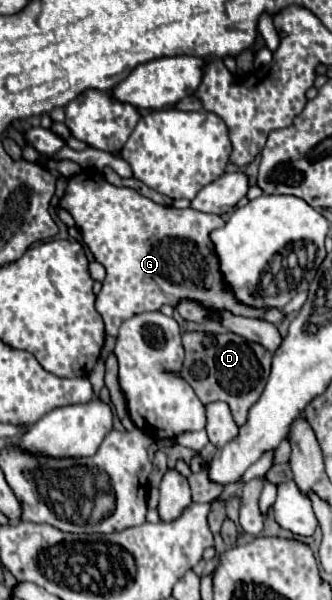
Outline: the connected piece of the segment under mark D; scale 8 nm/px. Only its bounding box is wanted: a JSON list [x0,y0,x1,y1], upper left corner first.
[180,333,272,425]

